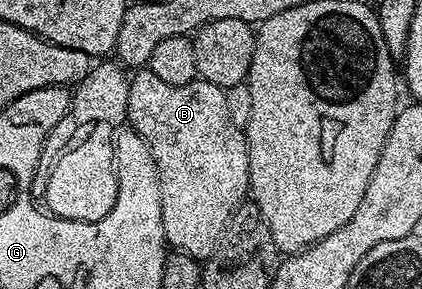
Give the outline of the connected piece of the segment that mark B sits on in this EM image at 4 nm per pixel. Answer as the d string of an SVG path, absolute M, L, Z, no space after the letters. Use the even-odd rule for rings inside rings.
M142 68L137 71L138 75L130 78L130 87L128 88L128 112L124 116L129 129L136 131L142 139L148 144L148 148L152 152L152 160L156 160L156 168L160 176L160 212L162 213L162 223L164 224L164 236L167 243L177 253L187 254L199 260L211 258L214 255L214 249L218 246L222 234L226 231L226 226L230 223L230 217L234 211L247 201L248 191L250 189L250 153L246 147L246 136L243 127L232 124L232 116L228 116L228 100L223 87L195 80L188 84L168 84L164 80L160 80L160 76L156 76L149 68Z

